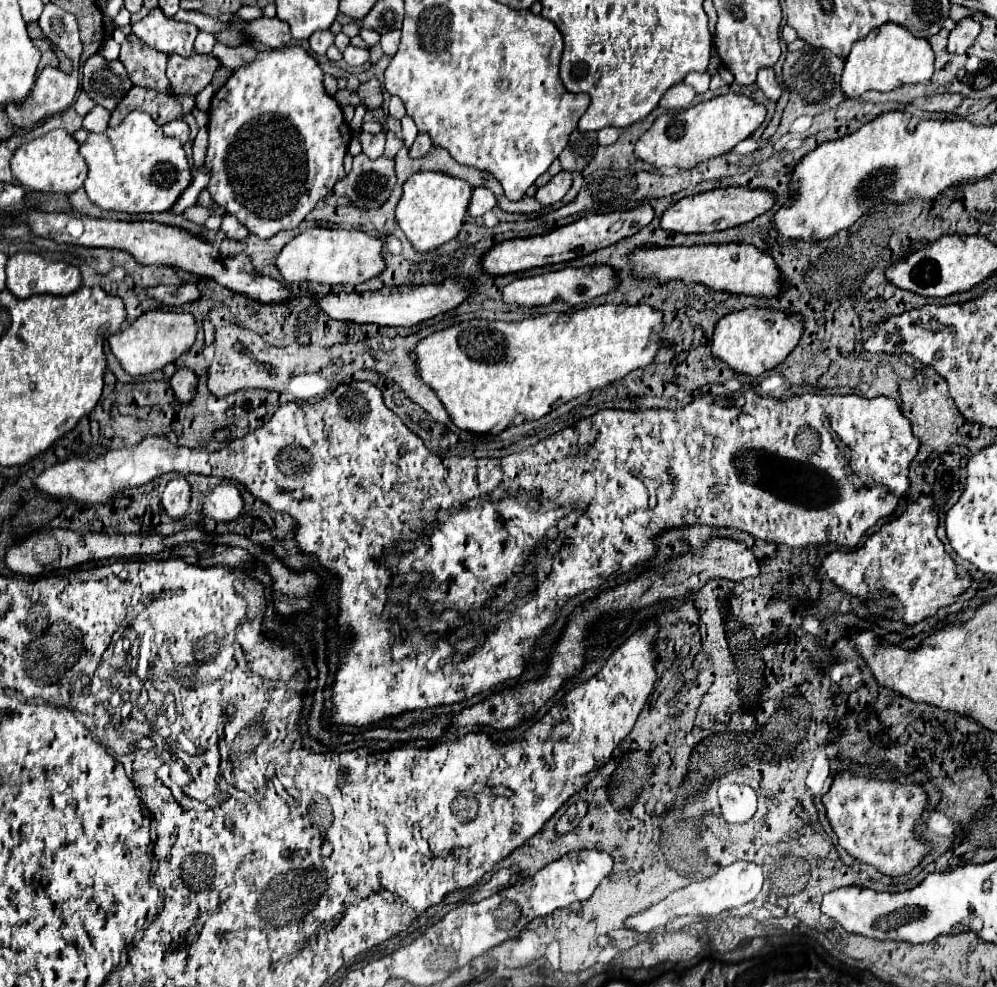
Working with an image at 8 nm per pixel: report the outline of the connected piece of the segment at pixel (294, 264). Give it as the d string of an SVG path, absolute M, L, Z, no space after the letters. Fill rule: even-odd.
M310 227L294 237L278 255L276 263L286 279L286 283L326 283L326 285L358 285L372 277L378 277L384 269L384 241L372 237L364 231L344 231L344 229L324 229Z

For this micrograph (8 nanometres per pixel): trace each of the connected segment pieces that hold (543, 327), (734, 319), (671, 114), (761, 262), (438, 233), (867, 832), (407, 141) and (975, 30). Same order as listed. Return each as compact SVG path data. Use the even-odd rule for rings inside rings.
M606 303L606 305L592 305L586 309L578 309L572 313L546 313L546 315L538 315L538 317L528 317L522 321L486 321L486 319L472 319L472 321L462 321L456 323L452 327L446 327L442 331L436 331L432 335L428 335L426 339L422 339L416 347L414 347L414 355L416 355L416 365L418 365L418 375L420 379L438 395L438 399L442 401L442 405L448 409L448 415L452 417L454 425L464 429L464 431L472 431L472 433L494 433L498 435L500 431L504 431L508 425L516 423L516 421L530 421L530 419L540 419L546 413L550 413L552 409L560 407L562 403L584 395L588 391L594 389L602 389L614 381L620 381L622 377L626 377L630 371L646 367L652 363L656 351L658 351L658 343L656 343L656 335L662 329L662 313L652 309L650 305L614 305L614 303Z
M748 307L722 317L716 325L712 339L712 353L730 365L730 369L748 375L762 375L768 369L780 365L788 353L798 345L804 333L804 317L800 313L782 309L760 309Z
M740 93L718 95L682 111L668 111L656 117L654 125L638 139L636 155L654 167L676 165L680 169L694 169L702 161L716 159L736 143L750 137L766 119L766 107Z
M728 243L708 247L644 247L628 255L636 263L636 277L656 277L660 281L680 279L682 283L704 283L712 289L744 295L778 295L780 271L774 259L754 245Z
M422 171L410 175L404 183L404 193L396 207L398 225L416 251L420 253L432 251L458 235L460 227L464 225L470 197L472 187L468 185L466 179L458 179L440 171Z
M850 771L836 773L832 787L824 793L822 803L838 845L862 863L876 867L890 877L910 873L932 851L932 843L918 837L914 827L922 819L928 795L918 783L898 783L896 779L874 779Z
M408 115L402 119L402 135L404 135L404 145L408 145L408 147L414 143L414 139L418 135L418 129L416 129L414 119L410 119Z
M966 17L956 23L956 27L950 31L948 37L948 51L950 53L964 53L972 43L976 41L980 33L980 23L974 21L972 17Z

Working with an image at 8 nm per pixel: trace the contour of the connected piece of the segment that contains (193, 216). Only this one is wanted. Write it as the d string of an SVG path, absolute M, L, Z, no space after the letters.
M192 205L190 209L184 211L184 217L188 221L194 221L194 223L206 223L206 219L210 217L210 211L206 207L202 207L202 205Z

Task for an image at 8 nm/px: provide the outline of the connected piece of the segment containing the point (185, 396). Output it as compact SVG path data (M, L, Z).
M182 367L178 369L172 377L170 377L170 385L176 393L176 399L180 403L188 403L192 397L194 397L194 389L196 389L196 383L198 383L198 375L188 369L188 367Z

